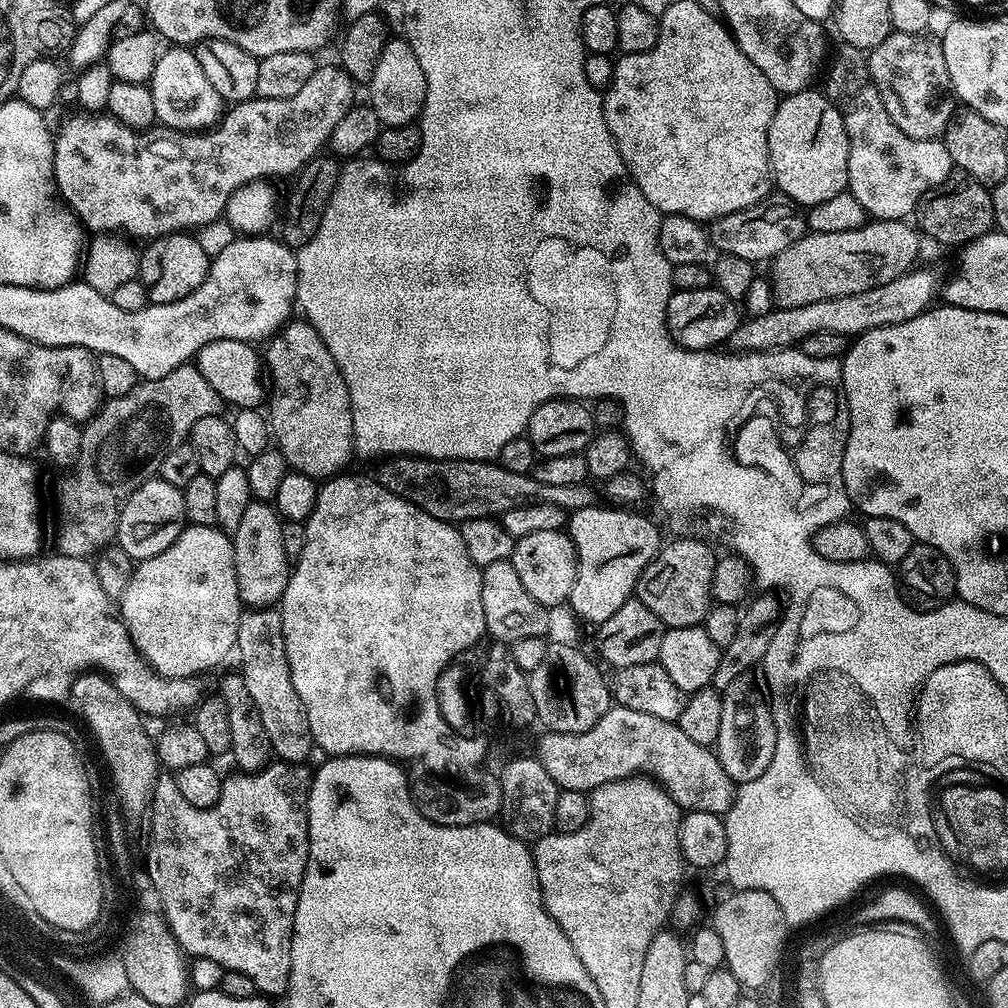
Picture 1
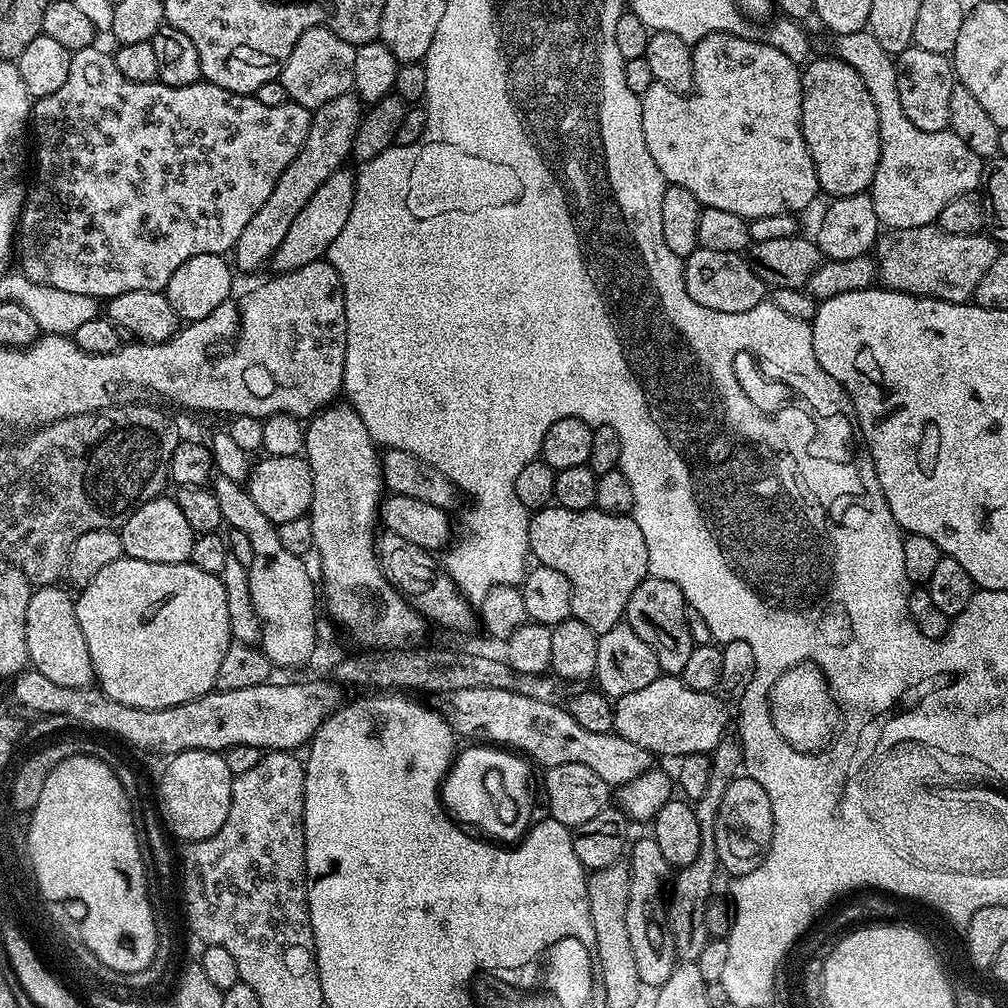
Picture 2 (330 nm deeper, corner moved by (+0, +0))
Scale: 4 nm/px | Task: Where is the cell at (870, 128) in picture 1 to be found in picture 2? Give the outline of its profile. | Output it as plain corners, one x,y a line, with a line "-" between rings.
872,32
842,34
831,42
831,55
858,70
862,82
866,82
866,90
870,90
870,98
874,98
874,110
878,110
880,157
870,189
874,214
878,214
881,225
888,230
936,224
942,210
946,210
946,202
954,202
958,194
974,192
981,187
985,161
974,154
958,134
950,130
918,130
918,126
906,118
902,98
898,98
895,59
882,50

